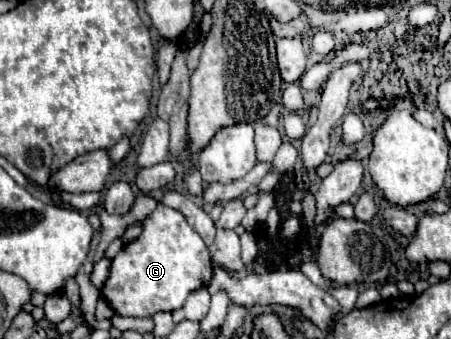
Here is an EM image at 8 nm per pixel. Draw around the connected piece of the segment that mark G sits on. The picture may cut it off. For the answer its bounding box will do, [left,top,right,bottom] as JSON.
[102,204,214,318]

